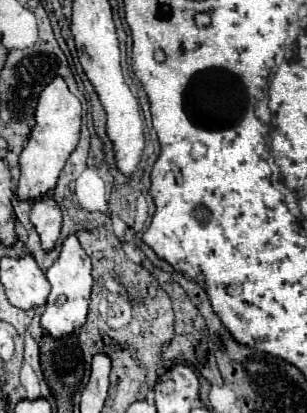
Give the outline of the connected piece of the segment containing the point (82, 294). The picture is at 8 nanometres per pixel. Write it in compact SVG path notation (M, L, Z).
M71 234L65 238L61 256L57 262L45 272L49 284L51 284L51 294L47 298L45 312L41 316L41 326L53 336L61 338L71 334L73 330L81 328L87 320L87 308L91 302L91 286L93 286L93 276L91 276L91 258L83 250L77 234Z

